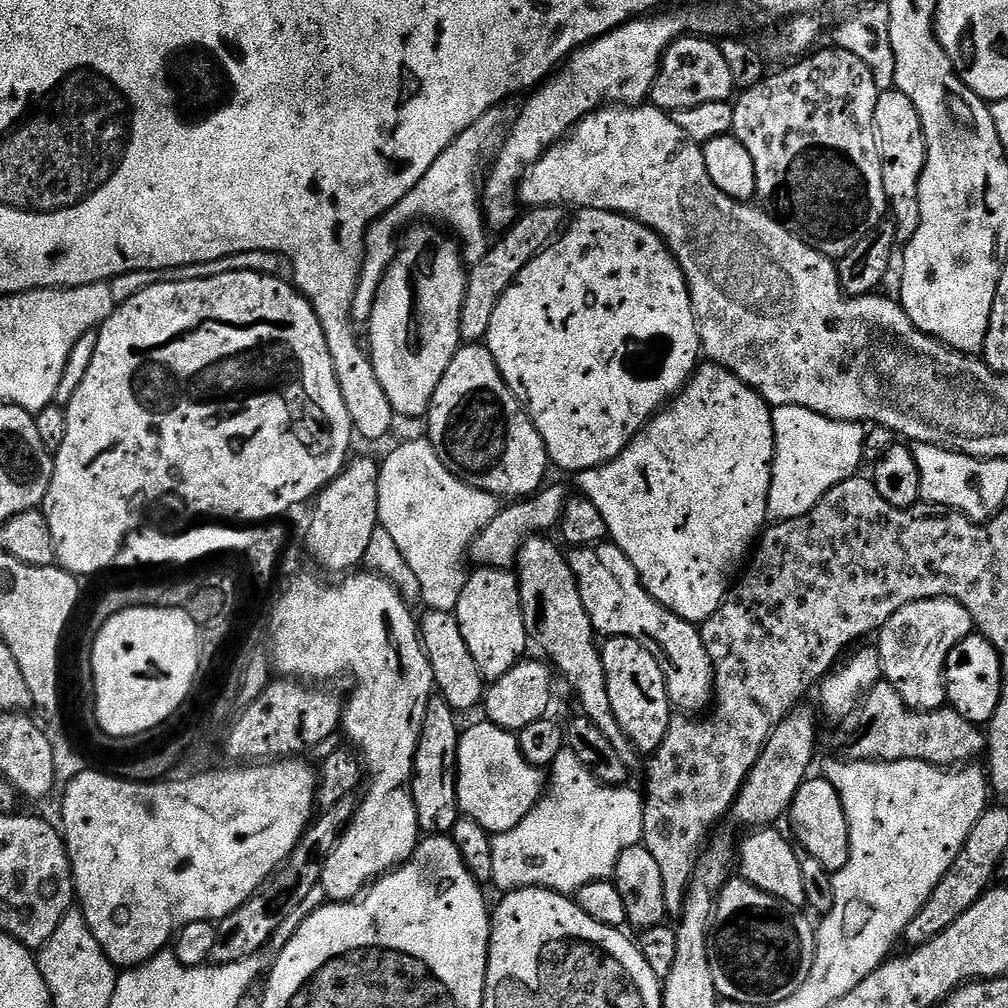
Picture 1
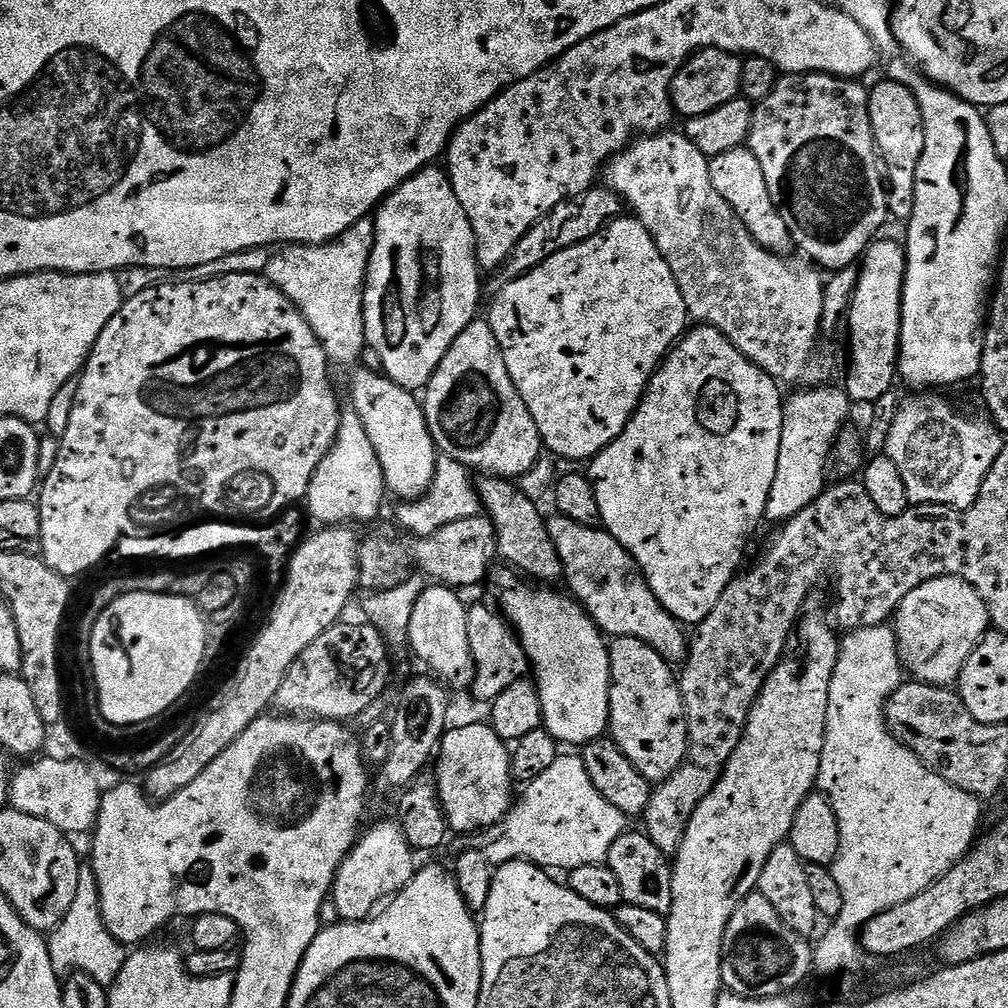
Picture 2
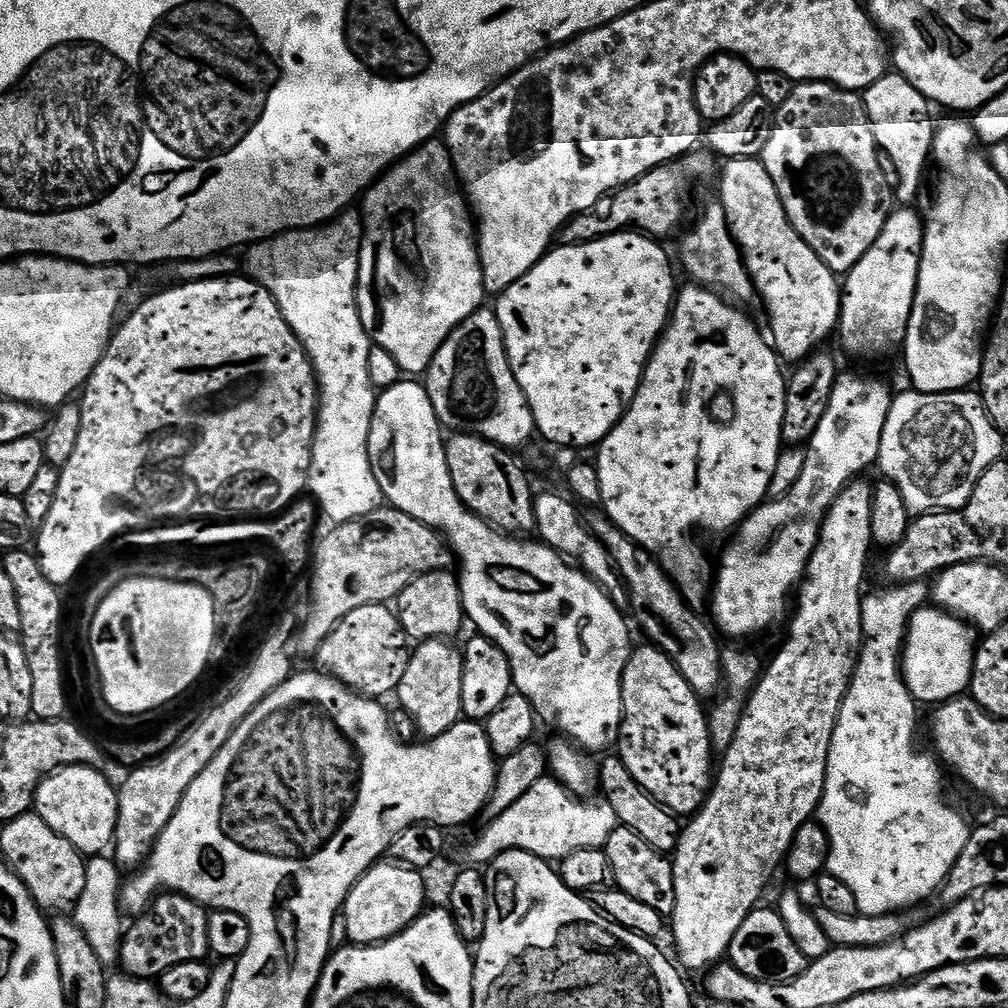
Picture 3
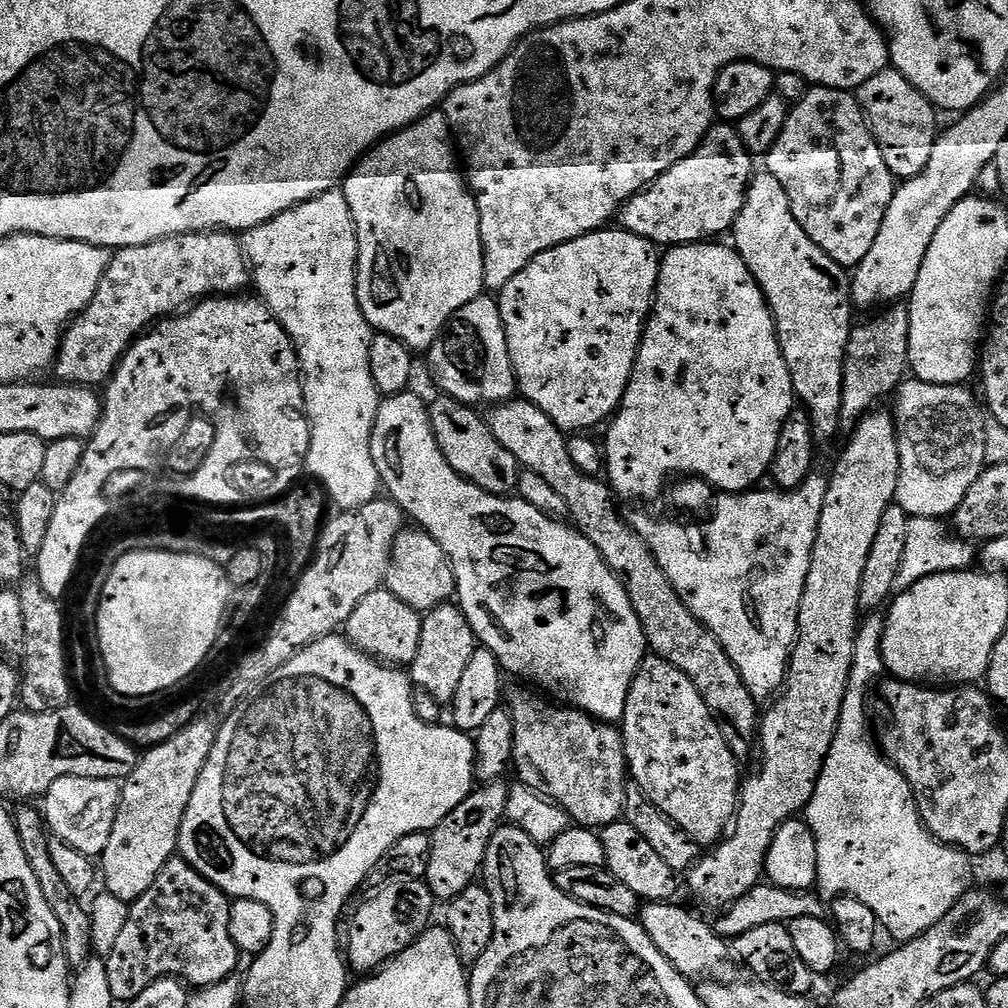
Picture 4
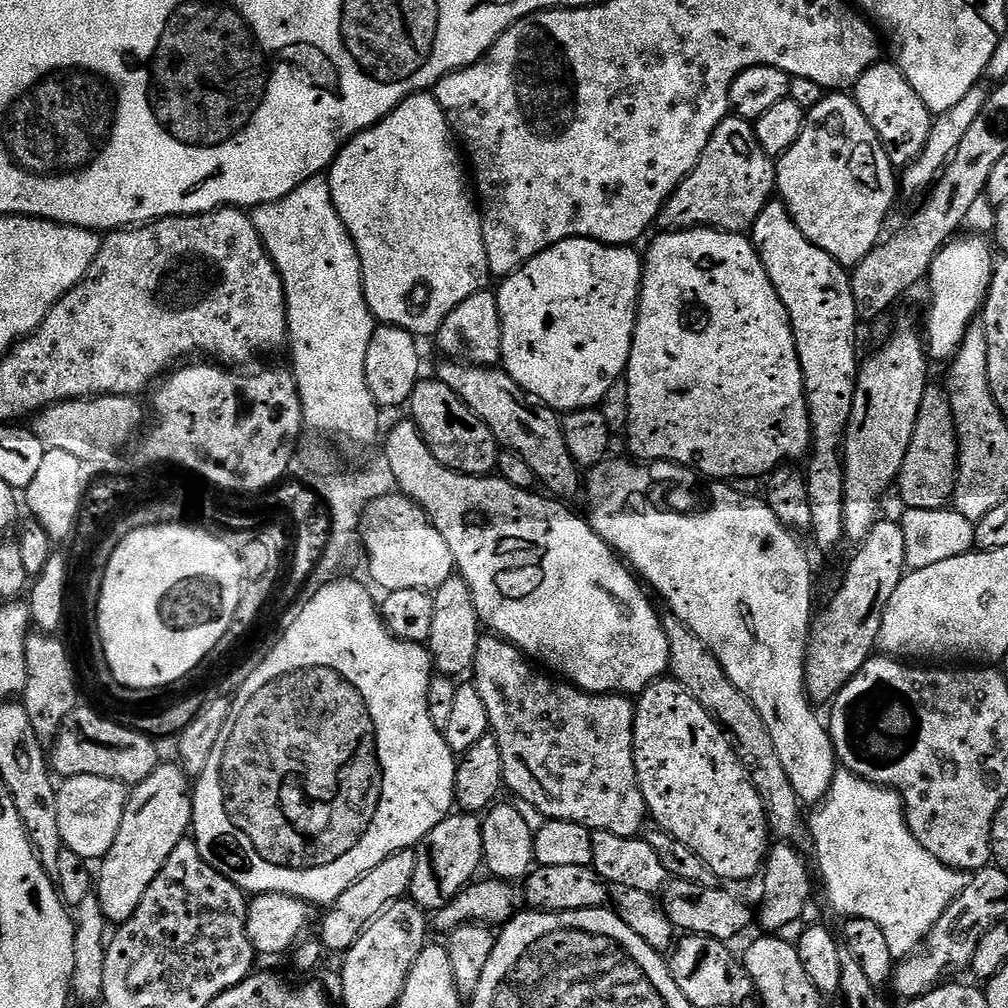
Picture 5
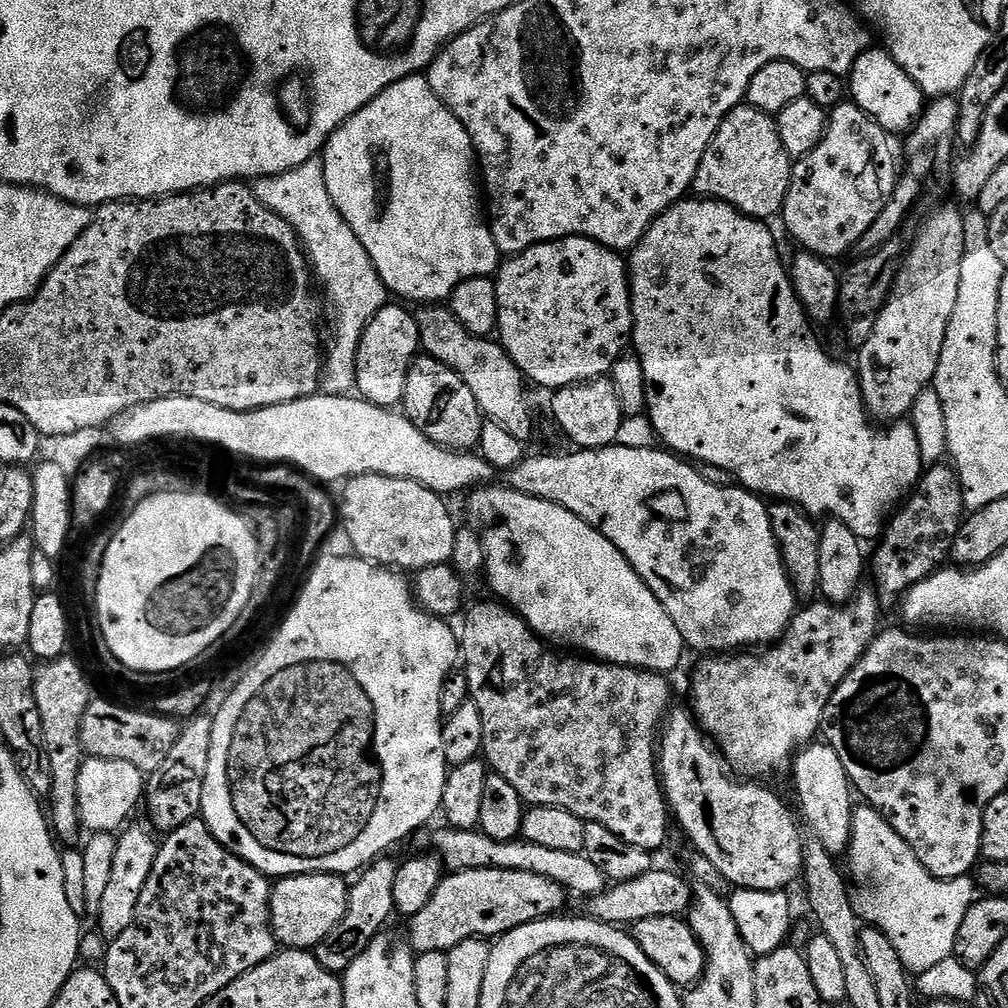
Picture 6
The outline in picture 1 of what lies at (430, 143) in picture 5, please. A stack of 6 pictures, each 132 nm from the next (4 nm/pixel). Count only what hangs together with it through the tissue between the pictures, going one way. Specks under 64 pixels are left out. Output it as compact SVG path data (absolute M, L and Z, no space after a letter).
M412 226L407 229L408 241L399 245L392 265L386 270L374 298L372 317L366 325L368 340L372 343L370 355L374 374L378 374L378 382L382 382L382 390L397 417L427 417L434 390L438 390L438 382L442 382L446 366L450 366L454 354L462 347L460 319L462 302L466 298L468 268L461 245L455 239L447 240L440 232L443 231L436 226Z

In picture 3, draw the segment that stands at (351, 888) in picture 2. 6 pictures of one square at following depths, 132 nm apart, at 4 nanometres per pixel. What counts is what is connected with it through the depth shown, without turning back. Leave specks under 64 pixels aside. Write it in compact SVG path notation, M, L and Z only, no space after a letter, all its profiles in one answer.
M377 862L368 869L366 875L350 890L342 909L342 928L348 931L353 945L380 944L383 940L394 938L400 932L406 931L414 921L425 911L424 880L415 868L405 868L395 862Z

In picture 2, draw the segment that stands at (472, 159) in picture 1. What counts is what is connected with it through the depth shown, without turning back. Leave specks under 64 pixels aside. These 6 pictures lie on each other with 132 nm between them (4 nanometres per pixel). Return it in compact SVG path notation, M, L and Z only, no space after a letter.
M365 218L325 244L294 244L269 255L263 275L279 292L286 294L302 318L306 318L333 365L355 365L363 357L366 347L364 281L368 278L368 263L375 241L375 223Z

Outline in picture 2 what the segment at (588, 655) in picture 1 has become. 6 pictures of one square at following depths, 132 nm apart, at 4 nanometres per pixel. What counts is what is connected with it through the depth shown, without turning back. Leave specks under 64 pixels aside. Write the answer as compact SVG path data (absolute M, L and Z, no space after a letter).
M484 476L481 481L476 484L476 493L480 495L481 509L496 527L496 550L499 559L509 569L515 570L529 581L559 581L563 577L564 567L558 558L558 550L554 550L554 542L550 542L545 513L536 509L539 508L537 501L526 498L524 491L511 480Z

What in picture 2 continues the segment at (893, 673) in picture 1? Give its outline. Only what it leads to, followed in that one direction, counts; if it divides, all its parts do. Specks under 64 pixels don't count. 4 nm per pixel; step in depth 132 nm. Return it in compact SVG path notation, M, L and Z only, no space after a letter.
M938 574L902 598L896 607L894 627L898 642L895 655L912 675L909 677L917 684L952 688L959 681L966 658L990 631L990 621L986 602L978 598L974 586L957 576Z

